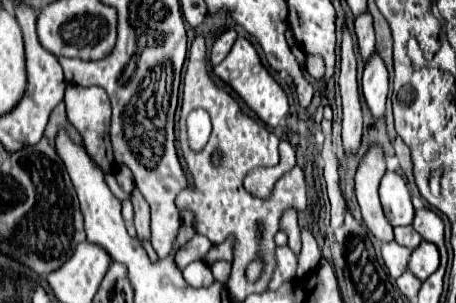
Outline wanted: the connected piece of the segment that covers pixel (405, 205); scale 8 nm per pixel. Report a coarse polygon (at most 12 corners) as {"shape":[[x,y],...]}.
{"shape":[[399,174],[381,178],[379,198],[391,226],[413,222],[411,196]]}

